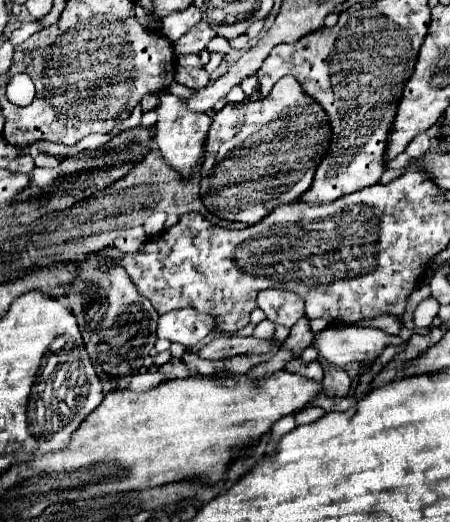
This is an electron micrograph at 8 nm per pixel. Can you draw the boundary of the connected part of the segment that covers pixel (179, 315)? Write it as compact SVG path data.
M182 308L160 316L156 334L158 338L178 342L186 350L190 350L202 338L206 338L214 330L214 326L216 320L210 314L200 314L194 308Z

